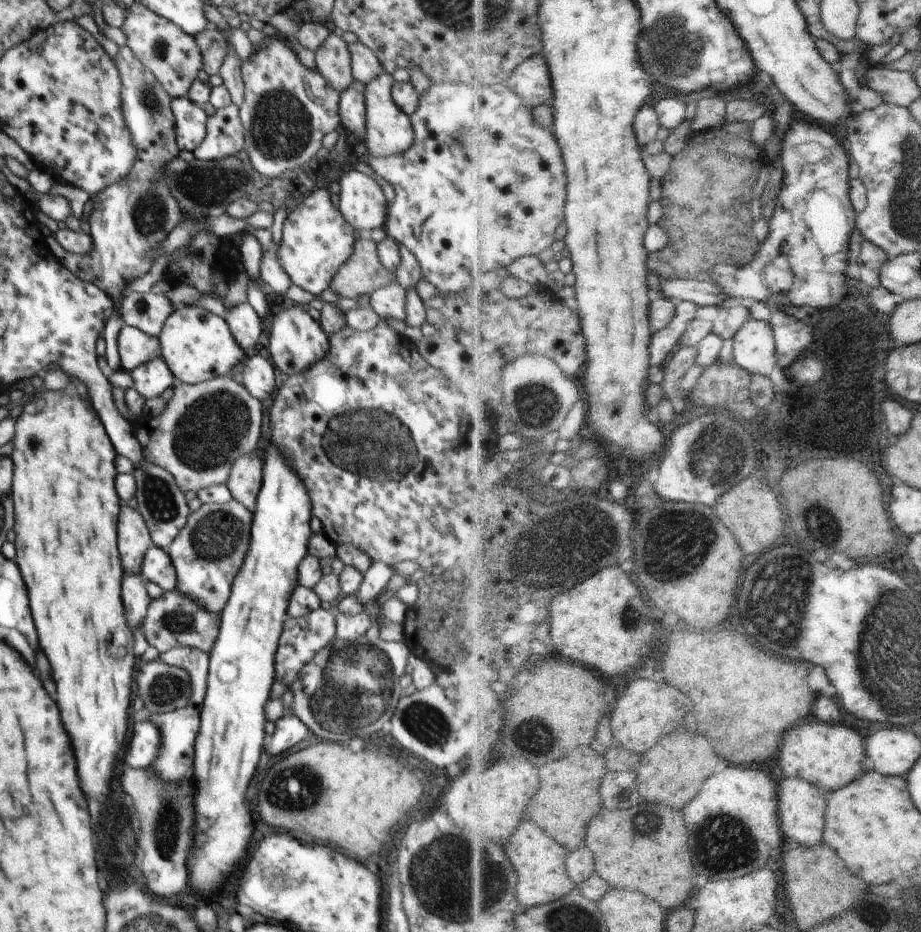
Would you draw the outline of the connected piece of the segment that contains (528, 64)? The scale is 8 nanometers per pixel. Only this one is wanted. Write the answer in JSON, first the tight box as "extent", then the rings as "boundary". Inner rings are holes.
{"extent":[506,53,556,109],"boundary":[[[541,53],[524,62],[506,83],[531,109],[542,104],[552,107],[556,96],[555,81],[551,61],[546,55]]]}

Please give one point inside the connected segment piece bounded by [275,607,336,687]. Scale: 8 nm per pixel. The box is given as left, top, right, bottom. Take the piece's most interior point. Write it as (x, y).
(302, 638)

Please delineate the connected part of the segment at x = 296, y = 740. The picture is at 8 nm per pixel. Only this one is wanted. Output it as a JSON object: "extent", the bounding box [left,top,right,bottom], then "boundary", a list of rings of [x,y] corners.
{"extent":[268,716,312,754],"boundary":[[[284,716],[276,722],[276,732],[272,736],[272,744],[268,746],[270,754],[280,754],[292,746],[302,746],[312,735],[309,728],[296,716]]]}

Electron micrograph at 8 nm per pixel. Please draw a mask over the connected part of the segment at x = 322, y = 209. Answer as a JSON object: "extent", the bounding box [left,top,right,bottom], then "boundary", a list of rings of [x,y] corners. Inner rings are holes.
{"extent":[278,186,354,296],"boundary":[[[319,186],[303,202],[289,211],[283,224],[282,240],[278,247],[278,264],[293,284],[319,296],[327,290],[336,272],[354,250],[354,228],[334,207],[330,190]]]}

